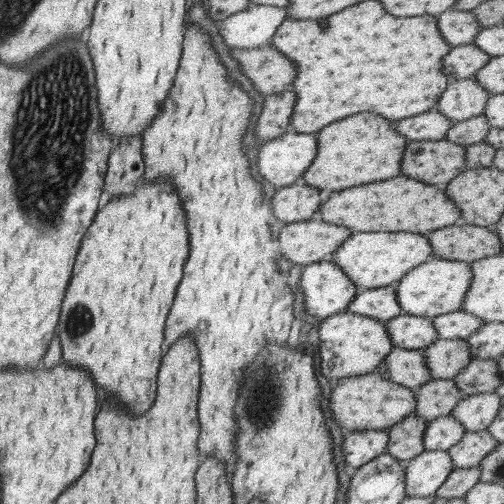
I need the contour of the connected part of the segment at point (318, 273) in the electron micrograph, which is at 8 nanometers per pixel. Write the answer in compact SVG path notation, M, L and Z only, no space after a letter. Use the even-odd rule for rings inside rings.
M330 260L305 265L301 270L299 287L304 296L304 310L322 319L346 311L360 290Z

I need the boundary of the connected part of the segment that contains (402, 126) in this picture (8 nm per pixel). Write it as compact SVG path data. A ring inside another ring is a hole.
M428 110L397 122L394 127L406 140L442 140L454 121L437 110Z

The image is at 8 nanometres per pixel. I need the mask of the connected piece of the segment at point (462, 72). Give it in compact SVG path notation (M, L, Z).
M470 43L452 47L451 51L442 57L443 73L450 78L468 79L474 77L477 70L480 70L488 61L490 56L475 44Z

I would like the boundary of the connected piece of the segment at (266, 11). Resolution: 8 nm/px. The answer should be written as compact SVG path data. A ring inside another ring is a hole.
M250 4L246 10L219 22L218 34L230 49L264 47L286 18L287 7Z

